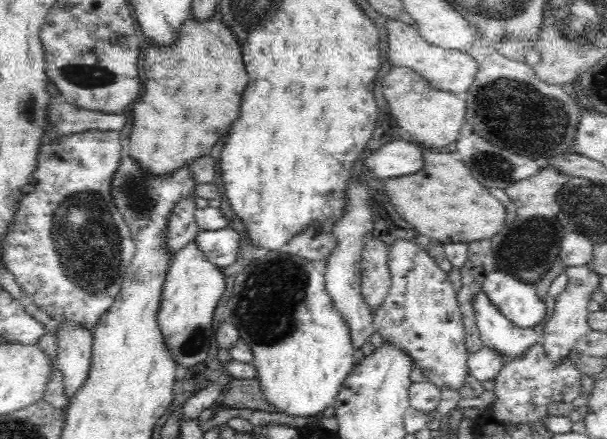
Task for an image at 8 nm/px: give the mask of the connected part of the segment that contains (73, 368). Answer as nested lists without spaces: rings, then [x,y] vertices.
[[[62,322],[57,338],[56,364],[63,374],[65,396],[72,400],[84,388],[90,374],[93,335],[70,322]]]

